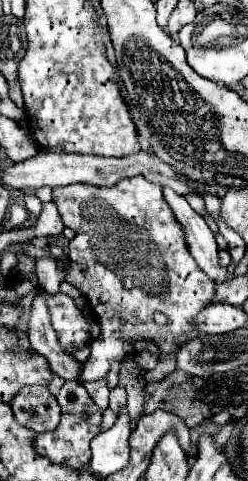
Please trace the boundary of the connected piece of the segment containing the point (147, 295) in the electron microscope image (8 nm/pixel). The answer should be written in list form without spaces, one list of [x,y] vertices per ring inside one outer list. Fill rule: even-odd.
[[[144,176],[126,178],[110,187],[72,184],[54,188],[52,200],[58,206],[64,224],[76,232],[68,246],[70,266],[80,266],[86,276],[86,280],[70,280],[70,284],[76,286],[84,298],[88,298],[88,304],[92,306],[100,324],[100,336],[90,342],[90,358],[82,364],[80,370],[82,384],[106,378],[110,364],[114,360],[122,362],[124,354],[138,354],[142,350],[148,350],[150,354],[164,358],[170,354],[178,354],[178,350],[184,346],[176,342],[176,336],[200,336],[194,318],[212,302],[212,296],[216,294],[216,284],[198,268],[198,264],[190,256],[184,228],[176,222],[174,212],[162,196],[160,186],[146,182]],[[158,312],[168,318],[164,326],[158,326],[154,322],[154,314]]]

